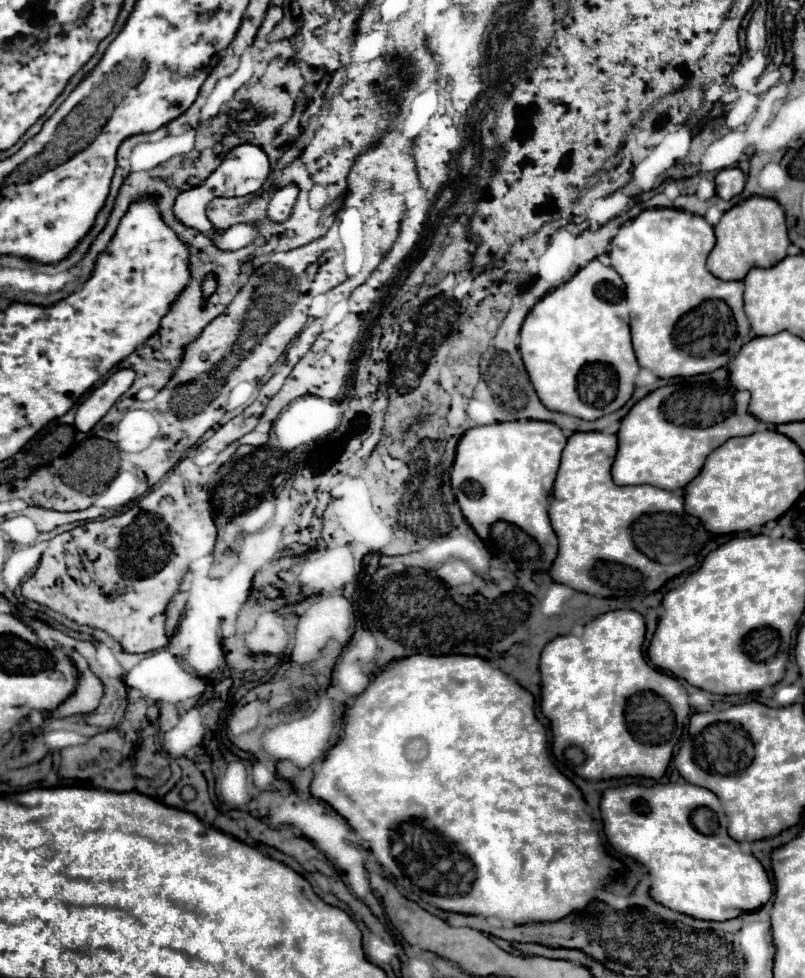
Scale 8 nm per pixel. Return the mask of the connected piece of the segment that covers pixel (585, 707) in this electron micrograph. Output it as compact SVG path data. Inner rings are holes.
M611 610L611 612L605 612L605 614L597 616L595 620L591 620L585 626L581 636L575 636L575 634L557 636L541 652L541 658L539 658L541 714L551 724L553 754L555 754L557 762L565 764L569 770L573 770L577 776L581 776L585 780L609 780L609 778L627 778L627 776L659 780L667 770L667 764L673 756L673 748L677 746L677 738L681 736L683 726L687 726L687 722L689 722L689 702L687 702L685 688L673 676L663 674L663 672L655 670L651 664L647 664L645 654L643 654L643 640L645 640L645 620L639 612L635 612L635 610Z

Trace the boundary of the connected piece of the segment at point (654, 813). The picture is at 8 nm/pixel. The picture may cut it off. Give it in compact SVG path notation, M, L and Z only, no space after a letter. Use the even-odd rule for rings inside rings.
M631 782L603 790L599 810L607 842L647 870L653 902L697 920L731 920L769 902L773 888L767 872L753 854L743 852L739 842L729 838L721 802L707 788L689 782L657 782L651 786ZM637 800L643 800L645 812L639 812ZM701 806L713 810L721 820L715 836L697 832L689 820L691 812Z

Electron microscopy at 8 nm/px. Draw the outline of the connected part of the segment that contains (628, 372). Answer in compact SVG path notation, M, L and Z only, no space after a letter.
M597 258L587 262L569 282L547 292L529 310L519 332L519 352L539 400L549 410L571 414L583 420L595 420L621 408L631 398L635 376L639 372L631 346L629 312L625 306L625 284L621 276L611 266L601 264Z

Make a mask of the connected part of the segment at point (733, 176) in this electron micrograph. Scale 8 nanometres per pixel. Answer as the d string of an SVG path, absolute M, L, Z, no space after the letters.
M725 168L715 176L715 190L721 200L731 200L741 194L745 186L745 174L739 168Z

